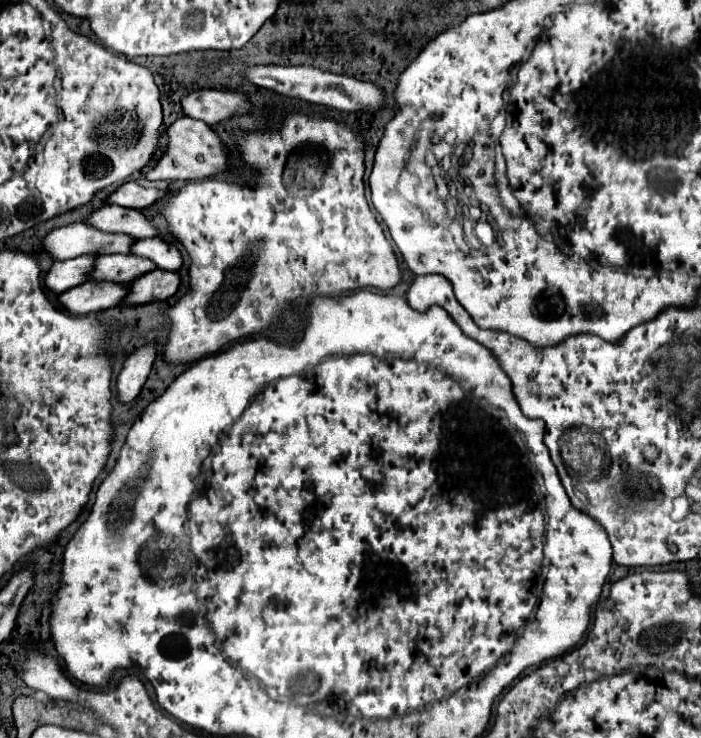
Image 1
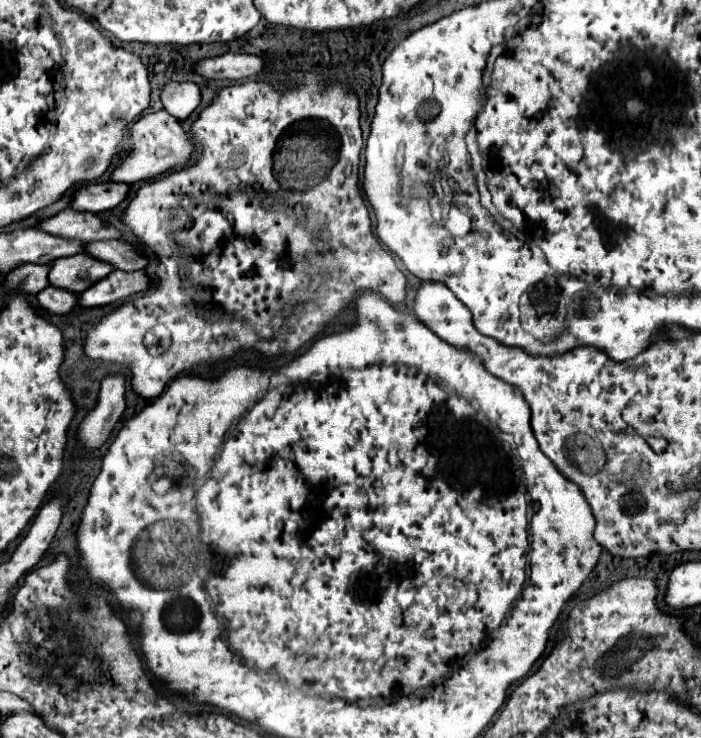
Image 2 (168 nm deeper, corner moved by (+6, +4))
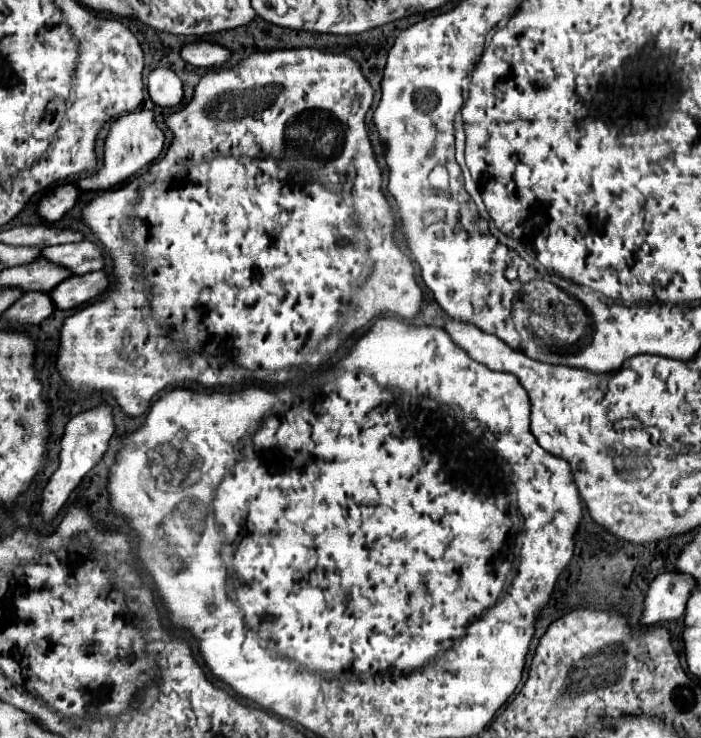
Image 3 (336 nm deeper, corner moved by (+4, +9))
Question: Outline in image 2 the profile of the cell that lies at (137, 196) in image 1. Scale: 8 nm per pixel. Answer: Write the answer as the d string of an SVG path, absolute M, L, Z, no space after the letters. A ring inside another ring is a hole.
M88 184L74 192L70 208L78 212L102 212L118 206L128 192L128 184Z

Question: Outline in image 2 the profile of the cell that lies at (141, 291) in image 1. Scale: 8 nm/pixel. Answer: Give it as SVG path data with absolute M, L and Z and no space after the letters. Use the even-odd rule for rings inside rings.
M114 270L112 274L92 284L92 288L86 288L82 294L78 294L78 306L84 306L84 308L106 306L122 298L128 298L136 292L142 292L146 288L148 288L148 278L144 272Z

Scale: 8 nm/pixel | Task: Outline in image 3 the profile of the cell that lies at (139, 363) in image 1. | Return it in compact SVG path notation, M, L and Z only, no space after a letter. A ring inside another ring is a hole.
M100 403L84 413L78 413L76 417L70 419L70 423L66 425L66 433L62 437L62 451L60 451L60 467L58 471L50 477L48 485L44 487L42 493L42 521L44 523L52 523L54 517L58 515L58 511L66 505L70 493L80 485L80 481L84 479L84 475L102 459L104 451L108 449L108 441L114 433L114 413L112 407L108 403Z

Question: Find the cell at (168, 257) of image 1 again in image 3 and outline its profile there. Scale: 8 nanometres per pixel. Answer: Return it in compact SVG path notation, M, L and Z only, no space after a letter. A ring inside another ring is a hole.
M92 241L48 247L42 251L42 255L56 265L68 267L74 275L100 271L106 267L106 259L104 259L102 249L98 245L94 245Z

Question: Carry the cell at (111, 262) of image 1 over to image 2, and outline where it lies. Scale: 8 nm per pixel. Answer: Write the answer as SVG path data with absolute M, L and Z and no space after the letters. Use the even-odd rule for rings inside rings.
M74 254L60 260L54 260L48 270L50 286L64 288L70 292L84 292L84 288L98 282L102 276L108 276L114 268L100 260L92 260L86 254Z

